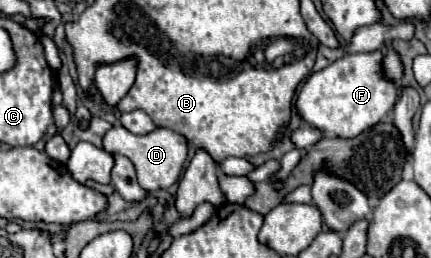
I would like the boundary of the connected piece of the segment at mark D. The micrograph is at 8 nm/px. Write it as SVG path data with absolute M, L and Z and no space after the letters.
M116 124L104 136L104 150L110 154L122 154L122 156L130 158L130 162L136 166L140 186L148 192L170 188L180 178L184 164L186 164L186 158L188 158L186 138L170 128L156 128L150 134L136 136L132 132L128 132L124 126Z

